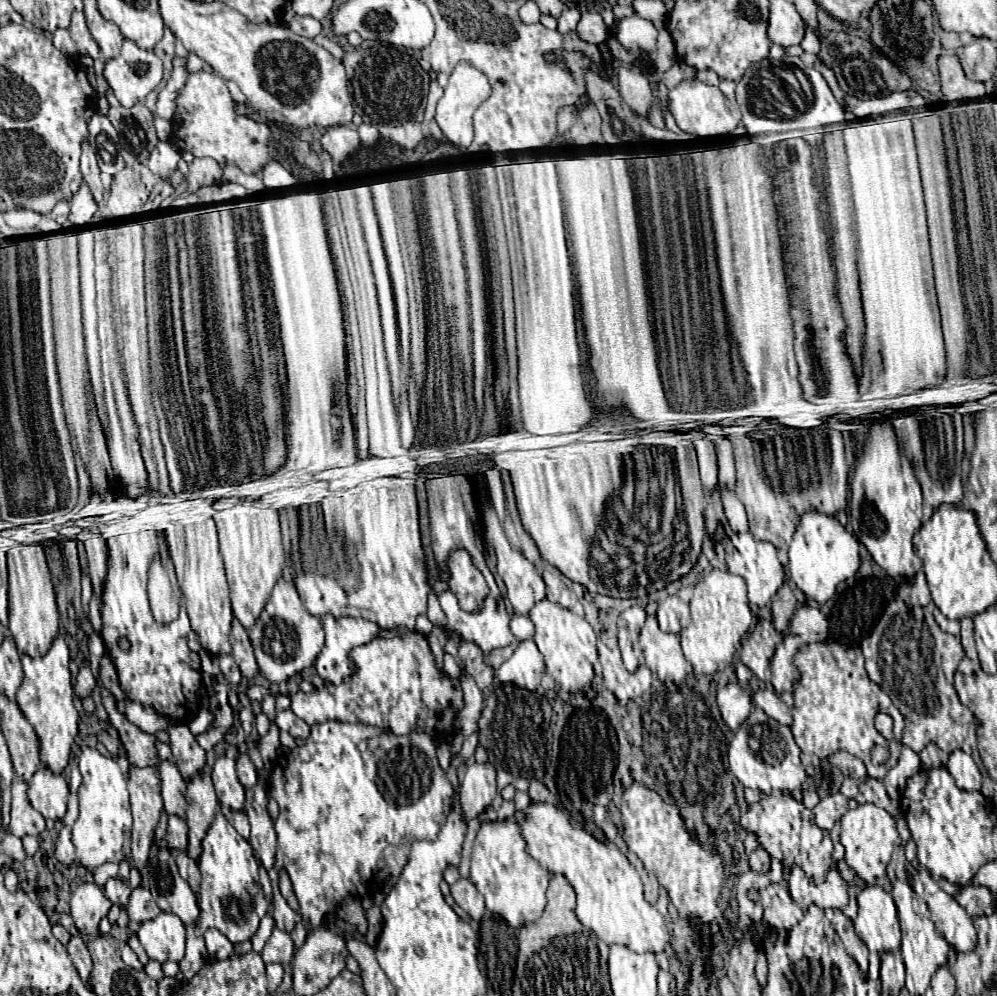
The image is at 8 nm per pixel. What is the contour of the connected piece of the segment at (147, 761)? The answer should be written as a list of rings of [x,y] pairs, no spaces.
[[[101,687],[101,693],[103,693],[103,703],[105,703],[105,709],[109,713],[109,721],[113,727],[117,727],[119,731],[119,737],[123,741],[123,747],[127,751],[127,759],[131,761],[131,765],[135,767],[159,767],[159,757],[157,757],[157,737],[155,735],[149,735],[149,733],[143,733],[137,725],[129,723],[125,719],[125,715],[121,715],[115,707],[115,697],[105,691]]]

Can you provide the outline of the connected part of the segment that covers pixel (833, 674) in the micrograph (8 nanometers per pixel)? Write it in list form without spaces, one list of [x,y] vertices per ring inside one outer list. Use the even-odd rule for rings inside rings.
[[[811,643],[805,645],[795,655],[795,665],[799,667],[801,681],[795,685],[793,697],[793,735],[803,753],[811,753],[817,757],[829,757],[835,751],[847,751],[861,759],[867,767],[867,775],[873,779],[883,779],[891,767],[895,767],[901,743],[887,741],[873,725],[877,713],[887,713],[893,719],[903,719],[899,709],[891,703],[887,693],[881,691],[877,683],[873,683],[867,677],[867,671],[863,667],[863,653],[859,647],[847,647],[841,643]],[[873,745],[887,745],[891,751],[891,757],[875,767],[869,761],[869,753]]]

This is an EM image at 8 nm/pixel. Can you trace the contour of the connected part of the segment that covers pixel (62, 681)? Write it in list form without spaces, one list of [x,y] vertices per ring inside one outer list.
[[[57,637],[41,659],[31,659],[21,655],[23,663],[23,683],[17,691],[17,703],[23,711],[23,717],[35,727],[35,735],[39,735],[39,757],[43,759],[43,767],[55,771],[55,775],[63,773],[69,763],[71,745],[77,735],[79,713],[73,705],[73,685],[69,673],[69,649],[63,637]]]

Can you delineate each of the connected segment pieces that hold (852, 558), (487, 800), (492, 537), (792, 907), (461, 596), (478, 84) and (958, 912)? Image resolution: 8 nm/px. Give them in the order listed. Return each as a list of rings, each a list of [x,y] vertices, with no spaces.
[[[817,511],[801,515],[799,525],[793,533],[793,541],[789,545],[789,573],[797,587],[805,593],[805,597],[811,597],[819,605],[823,605],[835,595],[835,589],[841,581],[857,573],[859,563],[861,559],[857,539],[847,533],[835,517],[827,517]]]
[[[491,763],[469,765],[463,777],[463,783],[459,787],[459,797],[461,797],[465,819],[473,819],[481,811],[485,811],[485,807],[491,805],[495,795],[497,795],[495,767]]]
[[[487,507],[483,511],[483,519],[485,519],[485,535],[493,543],[495,551],[497,551],[497,561],[499,561],[497,573],[501,575],[501,579],[503,579],[503,583],[507,587],[507,597],[509,597],[509,601],[511,601],[511,605],[513,605],[517,615],[527,615],[531,611],[531,607],[545,597],[545,583],[541,579],[541,575],[535,571],[533,563],[527,561],[527,557],[523,553],[511,549],[511,545],[509,545],[505,533],[503,533],[503,527],[501,527],[493,507]]]
[[[779,883],[759,889],[759,903],[763,907],[763,923],[775,931],[789,931],[797,918],[803,918],[803,911],[791,899],[787,887]]]
[[[453,549],[447,559],[449,589],[457,597],[463,611],[479,611],[483,599],[487,597],[487,583],[481,571],[473,565],[471,555],[463,549]]]
[[[459,63],[455,67],[455,71],[451,73],[451,79],[449,79],[449,85],[445,87],[445,93],[443,97],[439,99],[437,103],[437,113],[435,113],[435,121],[437,125],[441,127],[443,135],[453,143],[457,145],[459,149],[467,149],[473,141],[473,111],[491,95],[491,87],[489,87],[489,81],[487,77],[477,71],[475,67],[467,65],[467,63]]]
[[[921,869],[919,875],[923,885],[921,899],[927,903],[931,911],[931,919],[935,923],[937,933],[957,951],[973,951],[977,945],[977,931],[973,927],[973,919],[951,895],[937,887],[927,869]]]

